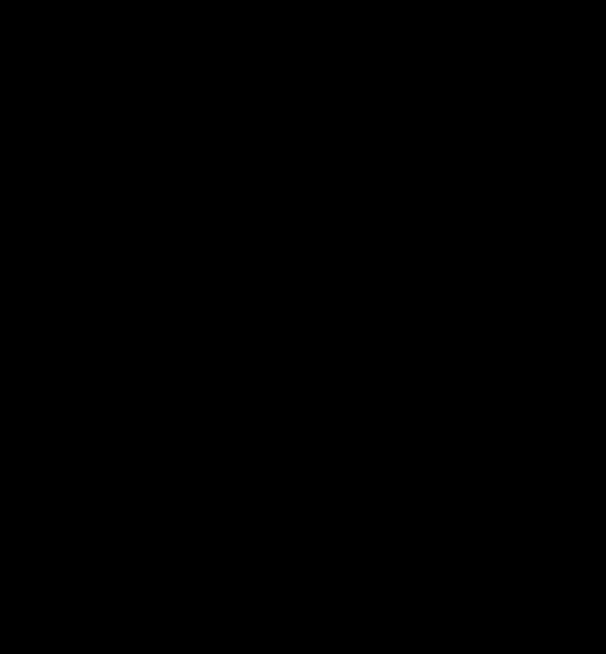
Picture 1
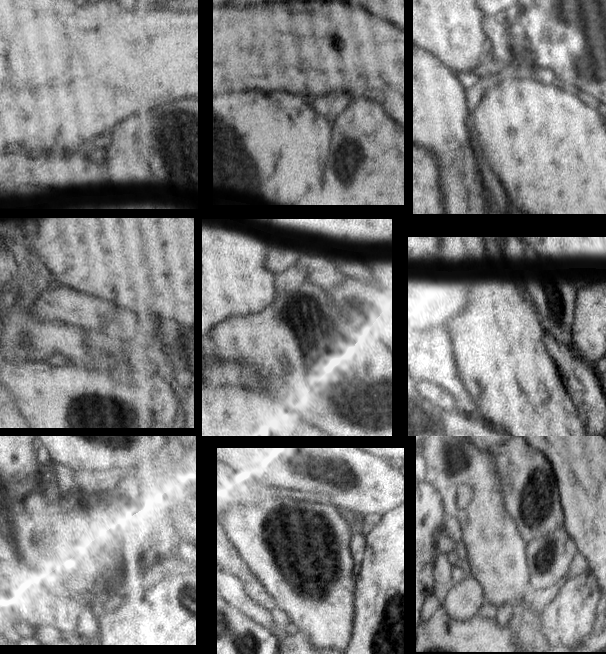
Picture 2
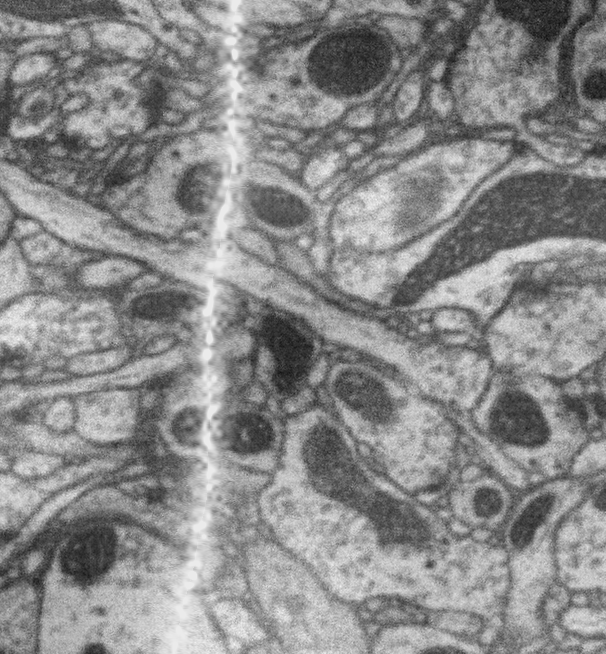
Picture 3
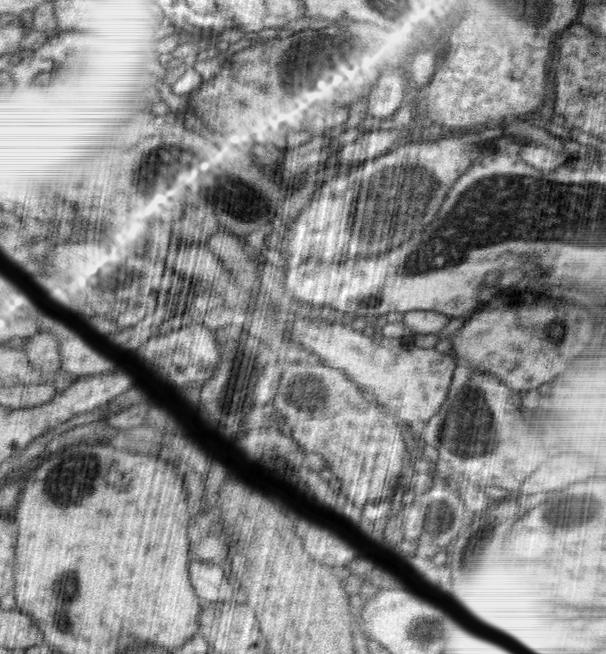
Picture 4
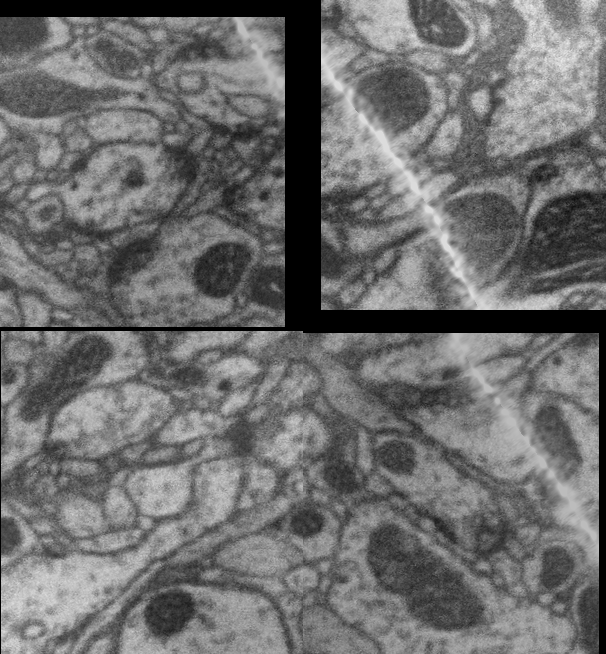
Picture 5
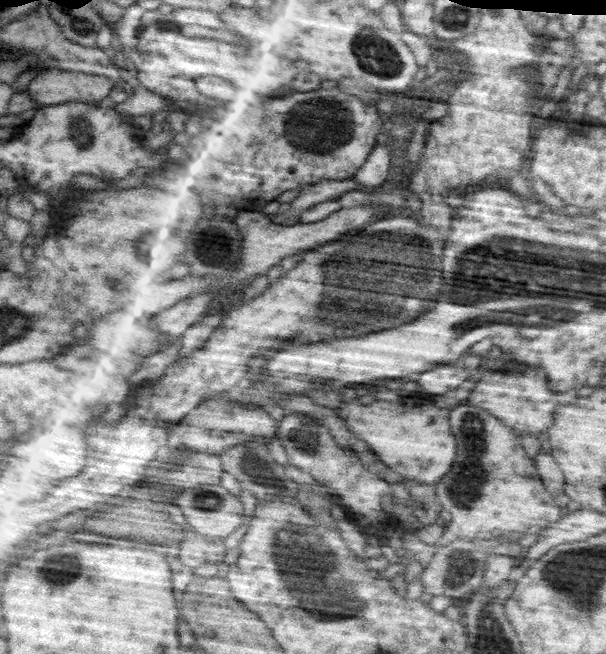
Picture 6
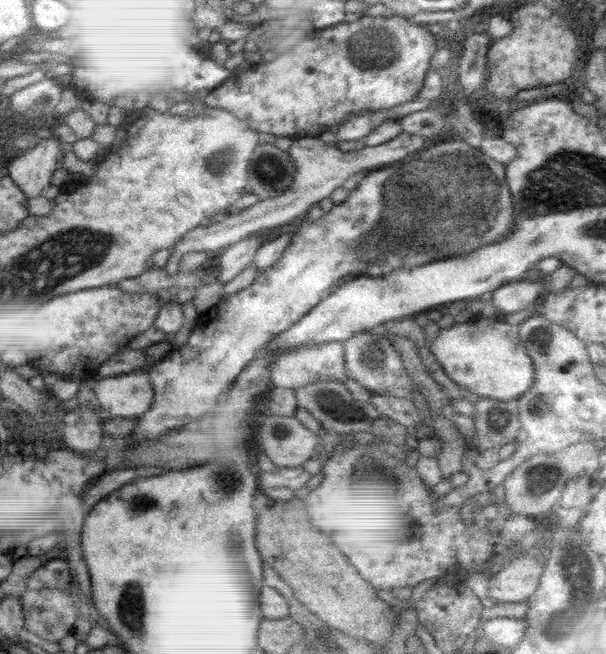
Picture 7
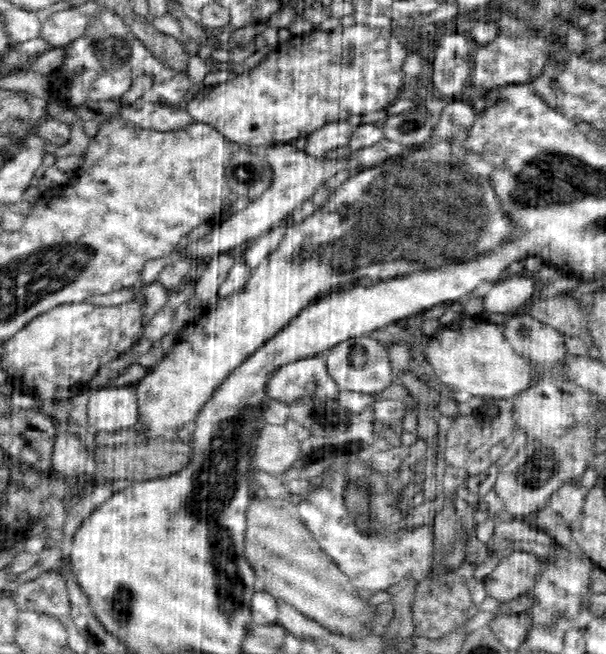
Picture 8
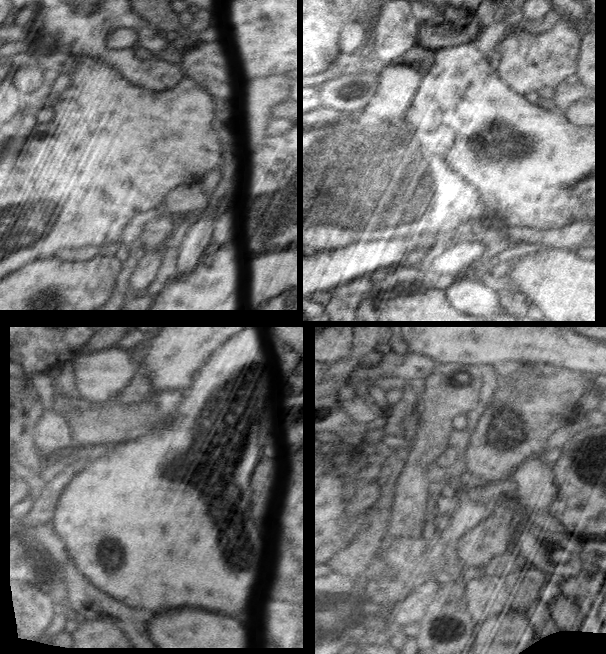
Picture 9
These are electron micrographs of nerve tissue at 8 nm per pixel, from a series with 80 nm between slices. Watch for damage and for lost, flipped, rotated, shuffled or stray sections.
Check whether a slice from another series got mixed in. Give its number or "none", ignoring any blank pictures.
2

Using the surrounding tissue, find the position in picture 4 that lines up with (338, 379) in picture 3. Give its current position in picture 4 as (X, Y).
(293, 388)

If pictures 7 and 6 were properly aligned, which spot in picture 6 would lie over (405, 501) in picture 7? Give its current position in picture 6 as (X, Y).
(329, 577)

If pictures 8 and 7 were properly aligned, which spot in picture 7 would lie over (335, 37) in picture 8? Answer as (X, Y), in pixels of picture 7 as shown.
(360, 31)

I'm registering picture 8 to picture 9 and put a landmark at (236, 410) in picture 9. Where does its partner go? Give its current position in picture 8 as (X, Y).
(231, 446)

